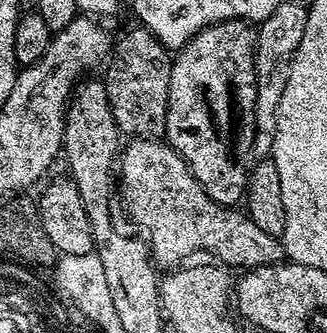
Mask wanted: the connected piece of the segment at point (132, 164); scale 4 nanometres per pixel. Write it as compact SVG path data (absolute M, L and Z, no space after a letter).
M140 137L128 140L122 146L117 158L117 193L121 201L123 196L123 201L127 204L128 215L147 232L145 240L149 246L149 256L160 270L174 270L186 262L183 261L186 257L191 257L202 249L212 253L216 262L227 267L240 265L240 270L243 271L262 265L278 265L284 260L282 240L261 231L261 227L257 227L257 223L253 223L238 208L222 205L211 199L205 187L197 183L183 156L172 145L167 144L166 140Z

